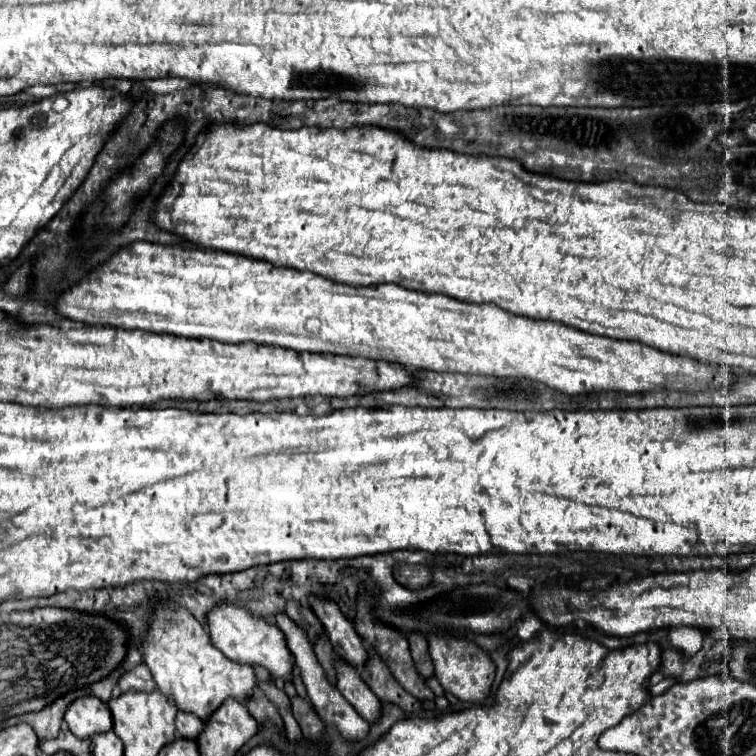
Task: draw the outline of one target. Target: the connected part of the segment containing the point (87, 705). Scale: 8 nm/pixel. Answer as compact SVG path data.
M92 695L72 701L64 711L64 721L68 723L68 729L80 739L88 739L96 733L112 729L112 713L108 705Z

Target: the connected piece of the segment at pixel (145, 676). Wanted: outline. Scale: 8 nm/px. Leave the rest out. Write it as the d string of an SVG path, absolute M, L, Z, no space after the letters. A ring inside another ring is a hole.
M136 665L134 669L122 673L113 695L126 693L126 691L146 691L146 693L150 693L152 689L156 689L156 683L154 683L148 667Z

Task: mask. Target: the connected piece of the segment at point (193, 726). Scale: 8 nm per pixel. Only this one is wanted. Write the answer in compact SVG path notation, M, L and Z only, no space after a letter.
M176 713L176 733L186 739L198 739L202 731L202 721L192 717L192 713Z

